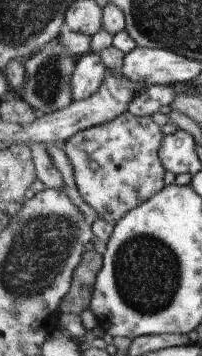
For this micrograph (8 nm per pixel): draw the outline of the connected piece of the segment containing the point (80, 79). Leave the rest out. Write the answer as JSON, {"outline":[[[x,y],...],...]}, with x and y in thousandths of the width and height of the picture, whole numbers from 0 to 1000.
{"outline":[[[431,146],[386,157],[351,222],[366,287],[450,275],[510,236],[535,208],[485,152]]]}

